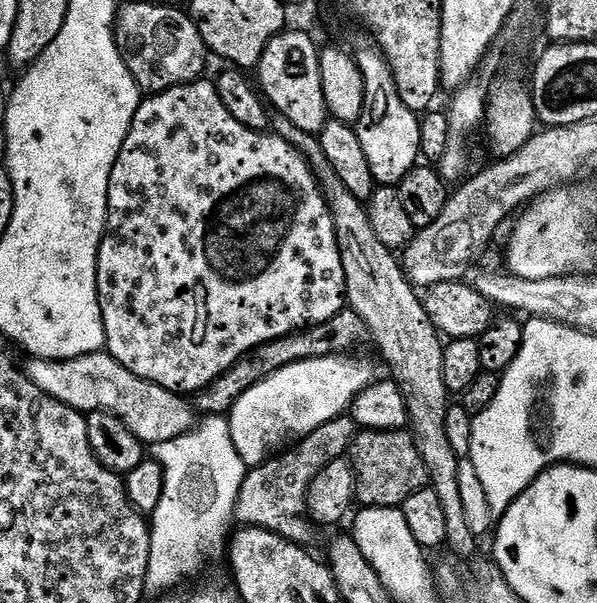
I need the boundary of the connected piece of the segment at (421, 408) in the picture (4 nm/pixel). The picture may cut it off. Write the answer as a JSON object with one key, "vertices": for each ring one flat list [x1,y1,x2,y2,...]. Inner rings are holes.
{"vertices":[[336,182,333,185,332,189,327,189,326,199,336,222,347,307,360,315,365,329,376,339,377,346,392,366,391,379,406,398,411,435,426,462,430,487,438,494,446,514,447,551,456,556,472,556,478,537,466,523,462,494,458,491,460,460,454,450,450,450,450,441,446,439,450,393,446,378,442,378,445,341,428,321,421,297,408,279,397,253,378,242,378,236,370,226,367,207,354,198,344,184]]}

